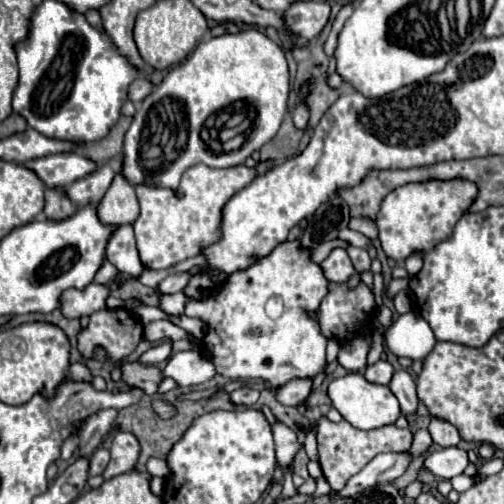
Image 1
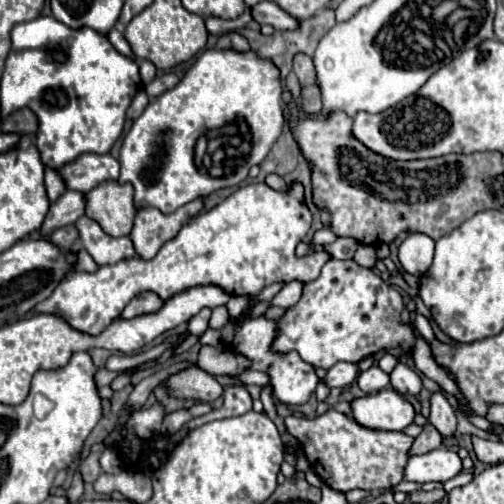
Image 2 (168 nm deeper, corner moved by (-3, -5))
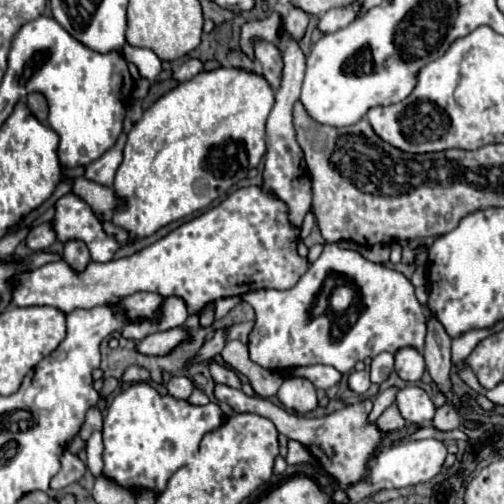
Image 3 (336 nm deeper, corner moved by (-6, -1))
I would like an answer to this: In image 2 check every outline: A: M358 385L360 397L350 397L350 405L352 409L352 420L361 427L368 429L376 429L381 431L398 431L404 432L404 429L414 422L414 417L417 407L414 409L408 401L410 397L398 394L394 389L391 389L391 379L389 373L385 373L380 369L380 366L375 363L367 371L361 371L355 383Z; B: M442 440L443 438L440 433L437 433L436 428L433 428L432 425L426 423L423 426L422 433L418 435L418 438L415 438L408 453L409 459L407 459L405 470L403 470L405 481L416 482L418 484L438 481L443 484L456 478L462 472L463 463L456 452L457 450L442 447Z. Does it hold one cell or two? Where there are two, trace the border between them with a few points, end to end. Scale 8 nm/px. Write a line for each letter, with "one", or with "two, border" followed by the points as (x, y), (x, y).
A: two, border (389, 387), (375, 392), (362, 394)
B: two, border (441, 447), (428, 450), (422, 454), (409, 456)

